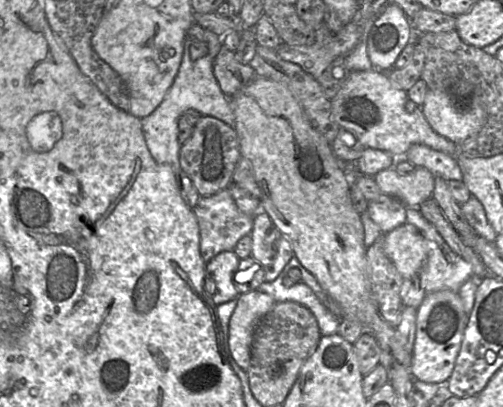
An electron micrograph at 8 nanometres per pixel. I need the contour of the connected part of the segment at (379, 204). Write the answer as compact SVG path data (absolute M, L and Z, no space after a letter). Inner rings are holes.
M382 193L375 200L369 201L366 211L383 234L386 234L407 223L406 210L407 206L401 201Z

